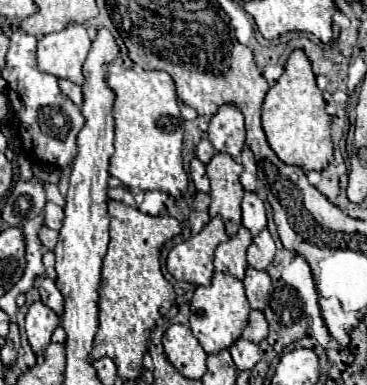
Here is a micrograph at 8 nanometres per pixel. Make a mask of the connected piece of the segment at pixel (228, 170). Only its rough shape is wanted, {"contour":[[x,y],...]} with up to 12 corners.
{"contour":[[217,152],[207,164],[209,214],[229,236],[241,226],[243,166]]}

